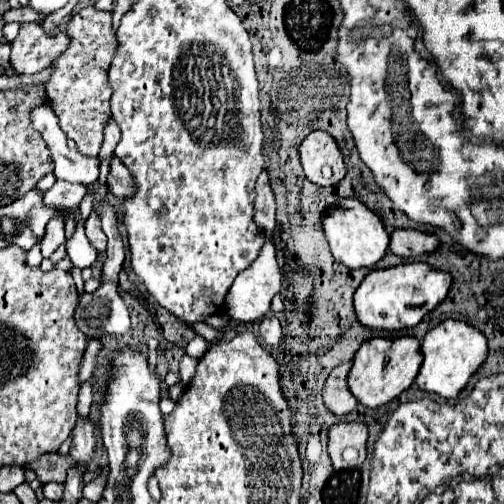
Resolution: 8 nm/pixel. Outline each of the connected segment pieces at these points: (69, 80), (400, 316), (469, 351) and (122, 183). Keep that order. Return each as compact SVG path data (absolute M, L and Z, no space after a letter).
M86 7L70 17L64 25L72 33L72 45L52 63L54 73L46 85L46 93L54 103L54 113L60 119L62 131L68 139L76 141L78 153L86 157L98 157L102 147L102 131L110 117L110 95L108 85L108 67L112 53L116 51L116 33L112 29L112 13Z
M406 263L388 269L370 271L354 293L354 311L358 321L370 329L406 329L422 321L448 293L452 277L446 271L436 271L428 263Z
M446 319L440 325L436 325L432 331L424 335L420 345L422 345L424 361L416 375L416 383L420 391L436 393L444 399L454 399L466 387L472 373L482 365L482 361L488 355L486 337L468 323L456 319Z
M112 155L110 159L110 173L108 173L108 189L114 197L126 197L132 193L132 175L128 169L120 163L118 155Z

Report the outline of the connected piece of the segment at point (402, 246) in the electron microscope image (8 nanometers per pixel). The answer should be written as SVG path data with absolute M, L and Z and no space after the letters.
M394 229L390 233L388 251L398 257L416 257L438 247L438 237L430 233L420 233L416 229Z

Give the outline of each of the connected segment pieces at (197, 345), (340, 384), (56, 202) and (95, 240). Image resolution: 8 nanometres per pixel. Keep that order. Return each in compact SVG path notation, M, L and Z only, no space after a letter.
M196 337L194 341L190 341L188 343L188 347L186 347L186 353L188 355L192 355L192 357L202 357L204 353L206 353L206 341L202 339L202 337Z
M340 363L332 369L330 377L326 379L326 385L322 389L322 397L324 397L324 405L334 413L334 415L346 415L350 413L358 401L356 397L350 393L348 383L346 383L346 375L350 371L352 363Z
M56 181L54 187L44 195L46 207L60 207L66 213L64 227L66 239L69 239L76 229L76 209L80 207L84 195L86 195L84 185L74 185L66 181Z
M92 213L92 215L86 219L86 237L88 237L88 241L96 247L96 251L104 251L104 249L106 249L106 235L104 235L104 231L102 231L100 215L98 215L98 213Z

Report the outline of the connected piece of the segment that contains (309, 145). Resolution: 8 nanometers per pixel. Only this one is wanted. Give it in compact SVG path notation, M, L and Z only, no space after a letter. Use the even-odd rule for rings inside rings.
M312 131L298 147L300 163L308 181L316 185L334 185L338 183L346 169L342 163L342 153L332 135L326 131ZM328 165L332 169L332 177L322 175L322 167Z

